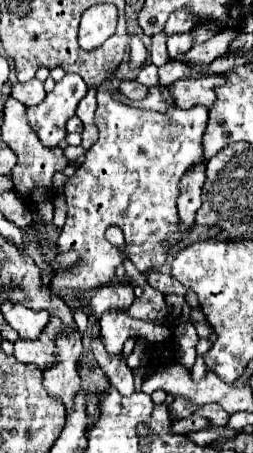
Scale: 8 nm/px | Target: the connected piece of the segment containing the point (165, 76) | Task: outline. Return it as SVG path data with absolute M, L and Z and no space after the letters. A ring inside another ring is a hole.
M169 61L164 66L158 68L159 82L163 87L168 87L181 78L197 78L203 75L204 74L192 70L182 61Z

